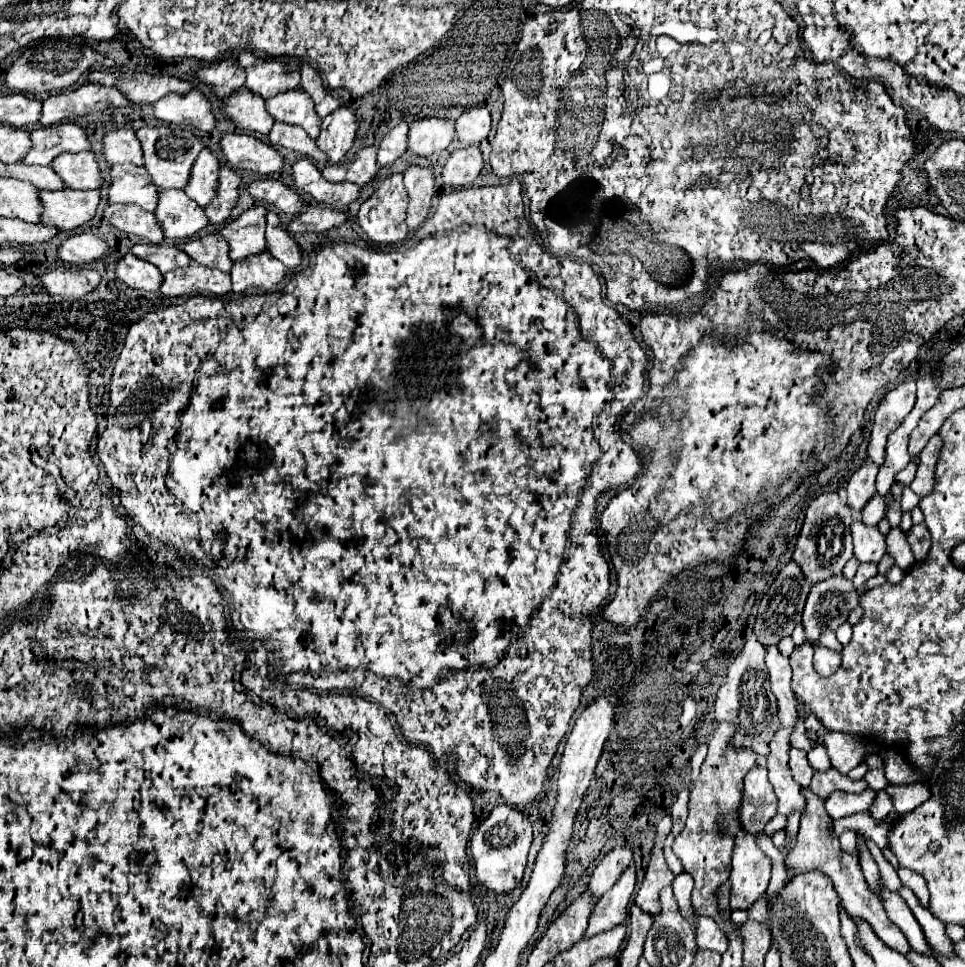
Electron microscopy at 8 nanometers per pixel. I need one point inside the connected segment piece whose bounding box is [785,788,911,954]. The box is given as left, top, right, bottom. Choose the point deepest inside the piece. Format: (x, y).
(817, 849)

